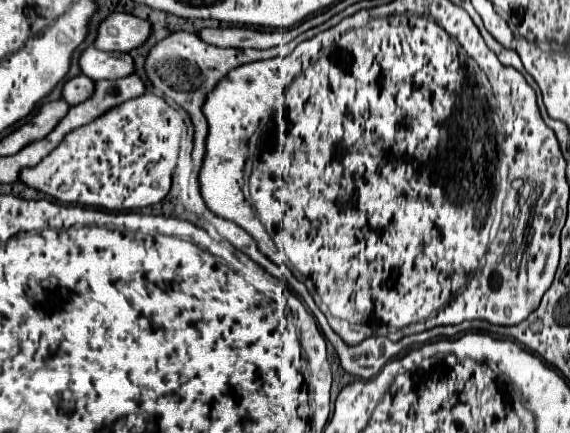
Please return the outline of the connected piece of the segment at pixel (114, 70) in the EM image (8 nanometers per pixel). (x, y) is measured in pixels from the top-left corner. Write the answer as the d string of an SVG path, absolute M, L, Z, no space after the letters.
M87 47L79 57L81 71L97 79L121 79L133 73L133 59L129 53L105 53L95 47Z

